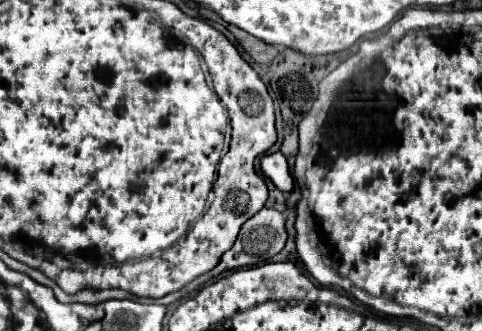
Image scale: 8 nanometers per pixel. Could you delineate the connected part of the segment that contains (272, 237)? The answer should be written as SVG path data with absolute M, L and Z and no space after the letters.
M262 209L262 211L258 211L254 217L250 217L250 219L242 225L236 243L220 257L220 263L218 263L212 271L208 271L208 273L196 277L192 283L188 283L188 285L182 287L180 291L168 293L166 297L160 297L160 299L144 299L144 297L138 299L138 297L136 297L136 301L140 301L140 303L160 303L160 305L170 305L170 303L174 303L176 299L182 299L182 297L194 293L200 285L204 285L204 283L210 281L212 277L220 275L222 271L238 269L238 267L252 267L252 265L262 265L262 263L266 263L272 255L276 255L276 253L282 251L282 247L284 247L284 243L286 243L286 237L288 237L288 235L286 235L286 229L284 229L284 217L282 217L282 213L280 213L280 211L274 211L274 209Z

